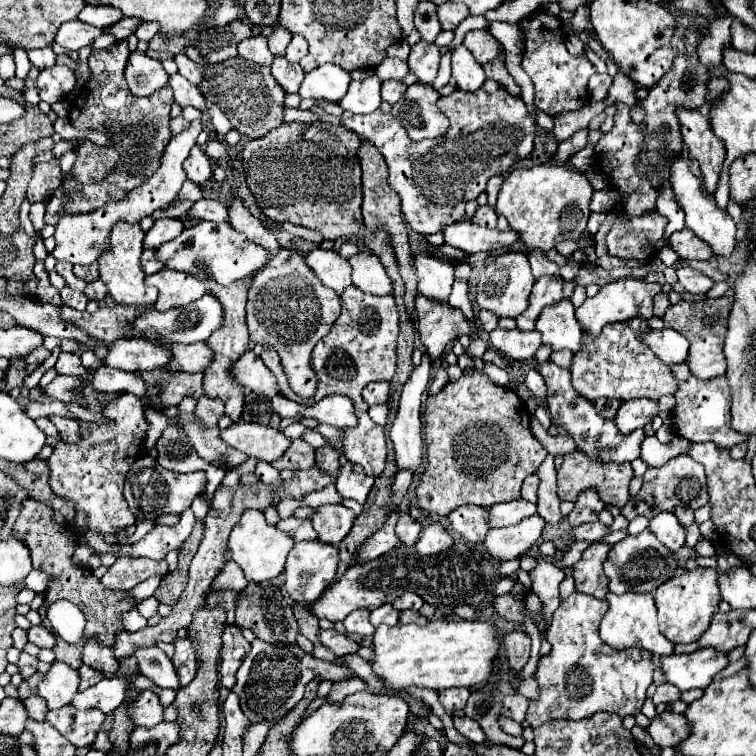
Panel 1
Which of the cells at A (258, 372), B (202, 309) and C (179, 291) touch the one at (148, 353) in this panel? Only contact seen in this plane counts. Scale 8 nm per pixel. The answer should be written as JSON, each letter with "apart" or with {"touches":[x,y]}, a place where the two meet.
{"A":"apart","B":{"touches":[151,341]},"C":"apart"}

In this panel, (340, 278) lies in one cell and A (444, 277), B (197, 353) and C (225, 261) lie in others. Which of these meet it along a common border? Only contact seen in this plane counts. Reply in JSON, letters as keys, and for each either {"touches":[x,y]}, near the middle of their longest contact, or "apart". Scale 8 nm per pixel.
{"A":"apart","B":"apart","C":"apart"}

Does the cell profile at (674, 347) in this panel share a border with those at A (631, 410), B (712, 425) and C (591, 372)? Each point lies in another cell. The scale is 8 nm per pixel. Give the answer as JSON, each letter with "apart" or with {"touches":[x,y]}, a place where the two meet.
{"A":"apart","B":{"touches":[677,363]},"C":{"touches":[650,348]}}

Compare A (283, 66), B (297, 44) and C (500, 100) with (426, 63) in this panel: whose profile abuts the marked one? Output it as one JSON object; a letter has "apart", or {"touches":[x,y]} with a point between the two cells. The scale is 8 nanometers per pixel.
{"A":"apart","B":"apart","C":"apart"}

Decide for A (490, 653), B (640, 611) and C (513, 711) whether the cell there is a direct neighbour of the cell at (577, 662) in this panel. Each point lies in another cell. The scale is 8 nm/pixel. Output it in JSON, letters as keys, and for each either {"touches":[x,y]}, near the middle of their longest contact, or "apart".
{"A":"apart","B":{"touches":[611,645]},"C":{"touches":[526,709]}}

